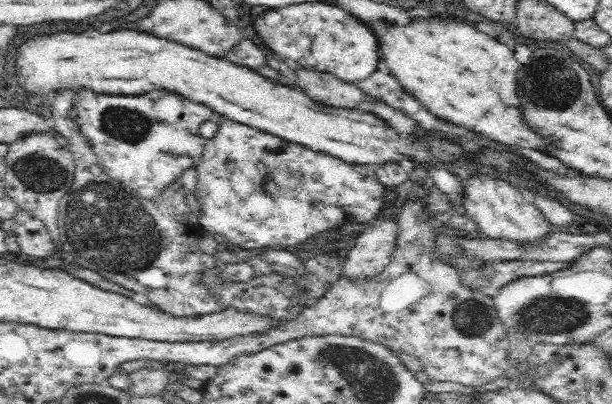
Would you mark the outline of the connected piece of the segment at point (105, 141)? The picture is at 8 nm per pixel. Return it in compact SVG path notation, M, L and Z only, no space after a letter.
M82 91L76 105L78 128L101 163L102 172L148 200L160 197L168 187L180 182L186 171L196 168L207 143L207 139L200 134L200 126L206 121L215 120L217 116L212 107L182 95L178 115L176 101L166 95L166 119L160 119L154 111L156 97L160 97L156 91L136 97L96 95L92 91Z

